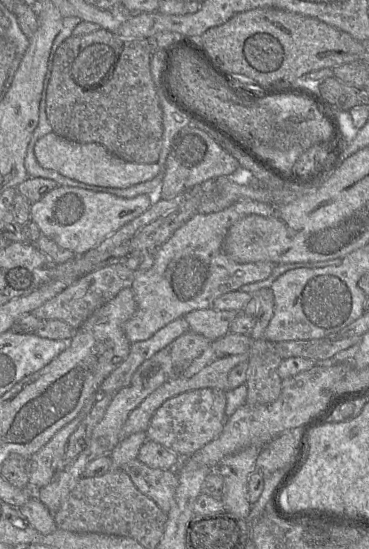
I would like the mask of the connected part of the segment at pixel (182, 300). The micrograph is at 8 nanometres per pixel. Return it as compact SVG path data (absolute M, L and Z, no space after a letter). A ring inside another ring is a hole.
M240 199L218 212L196 213L178 228L154 251L154 264L150 269L135 270L131 288L137 309L124 325L129 342L147 340L171 321L194 310L211 308L214 300L221 295L266 279L276 266L274 263L237 263L225 254L223 242L236 221L251 214L271 216L275 207L252 199Z

